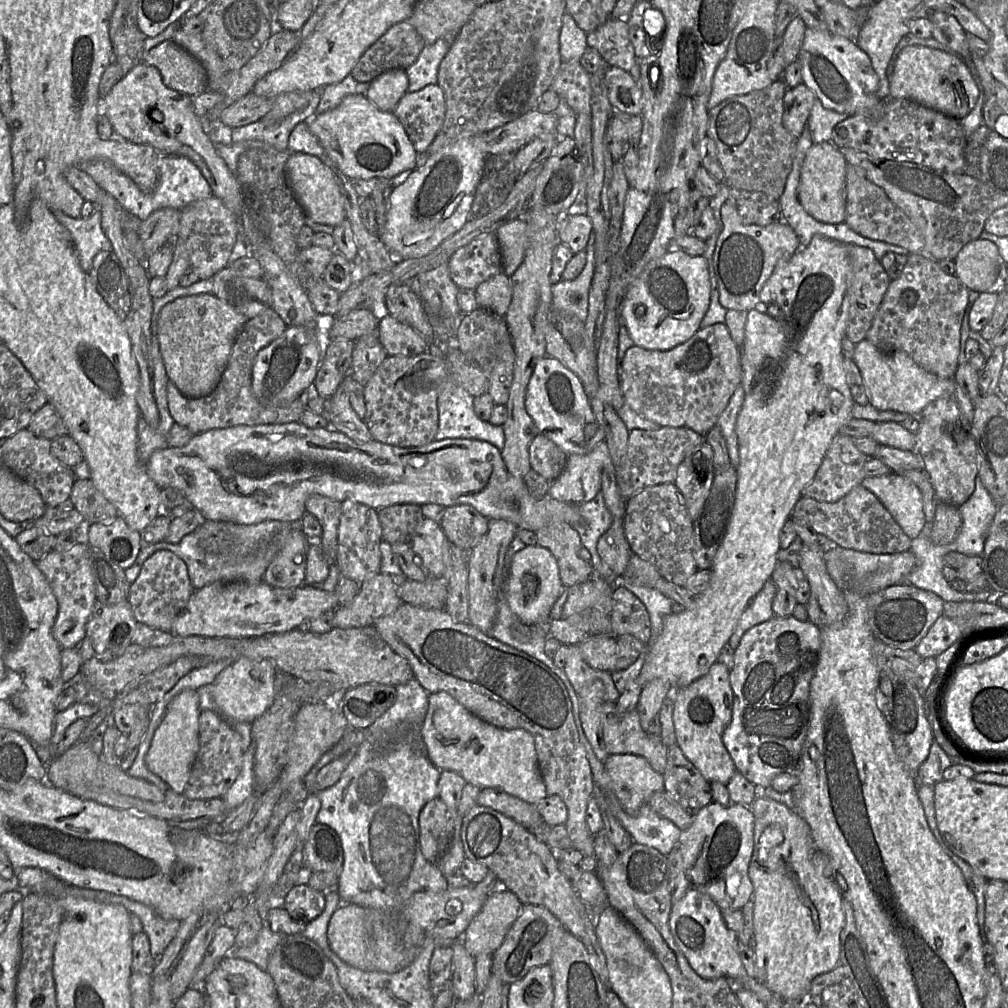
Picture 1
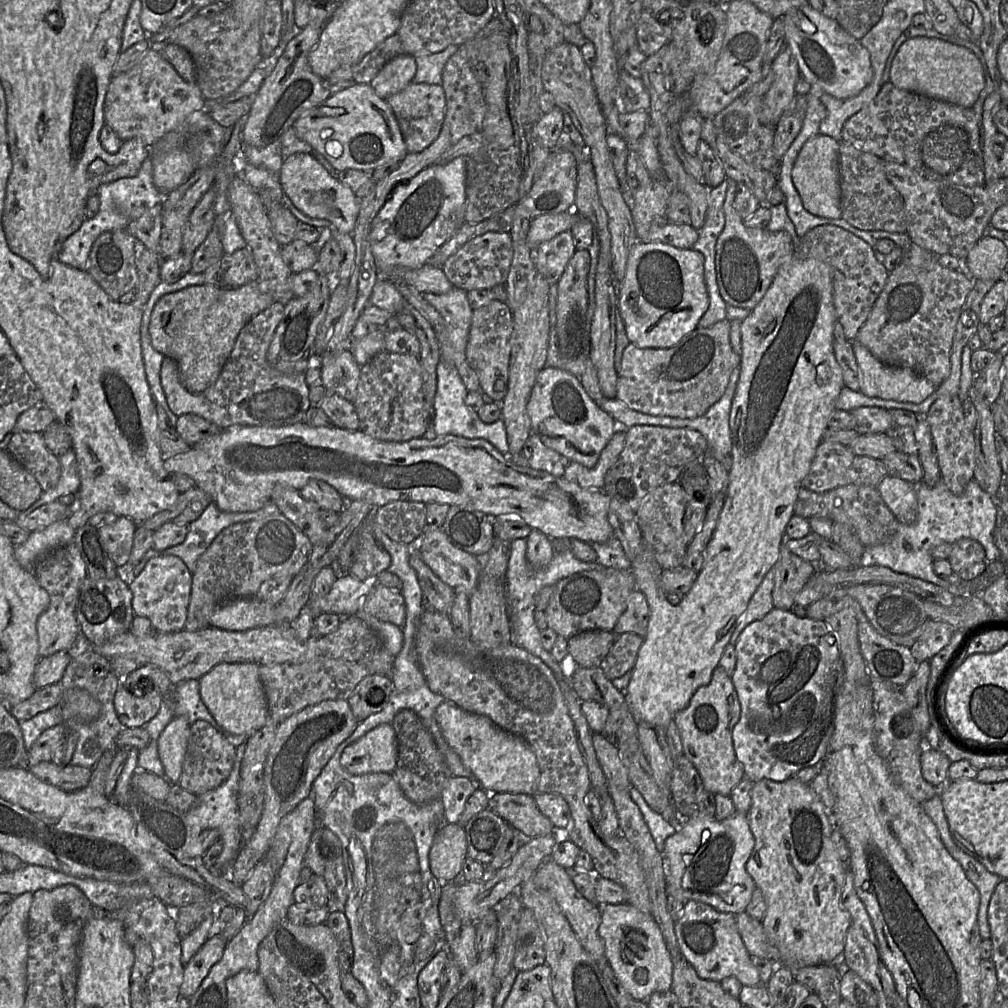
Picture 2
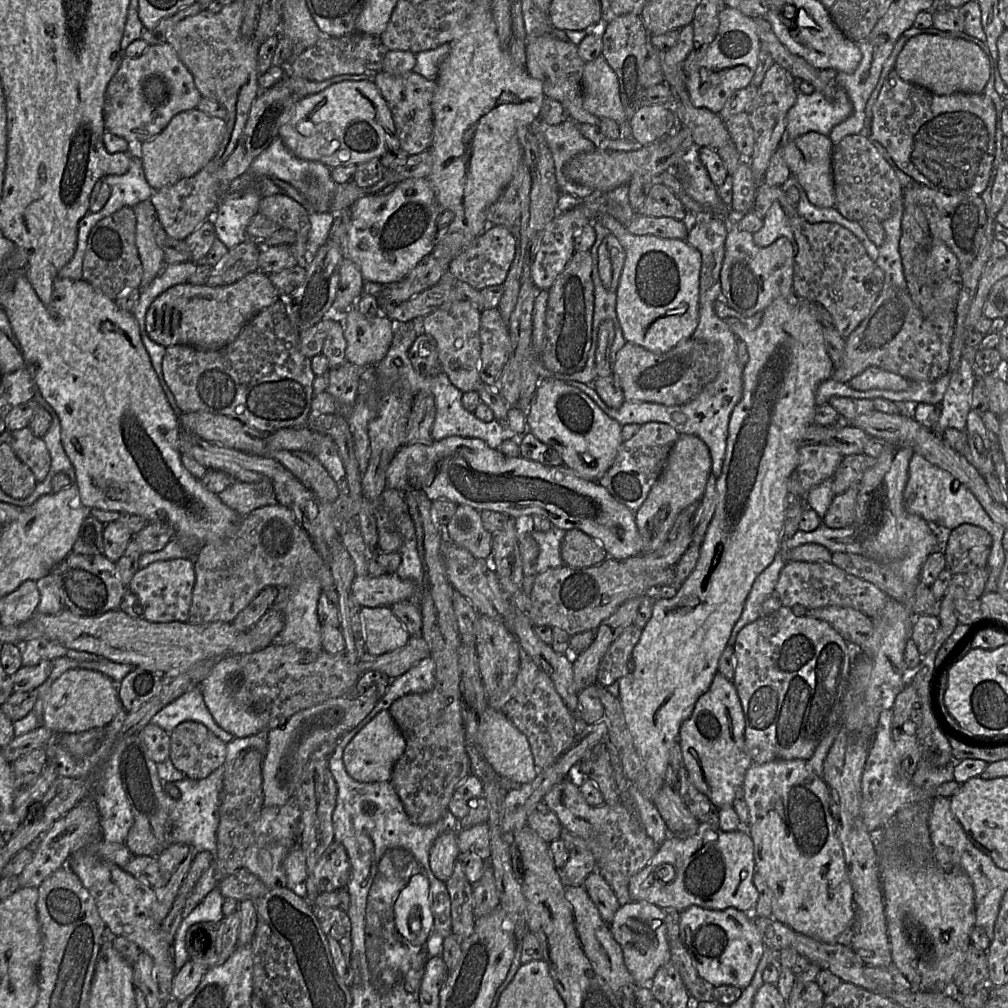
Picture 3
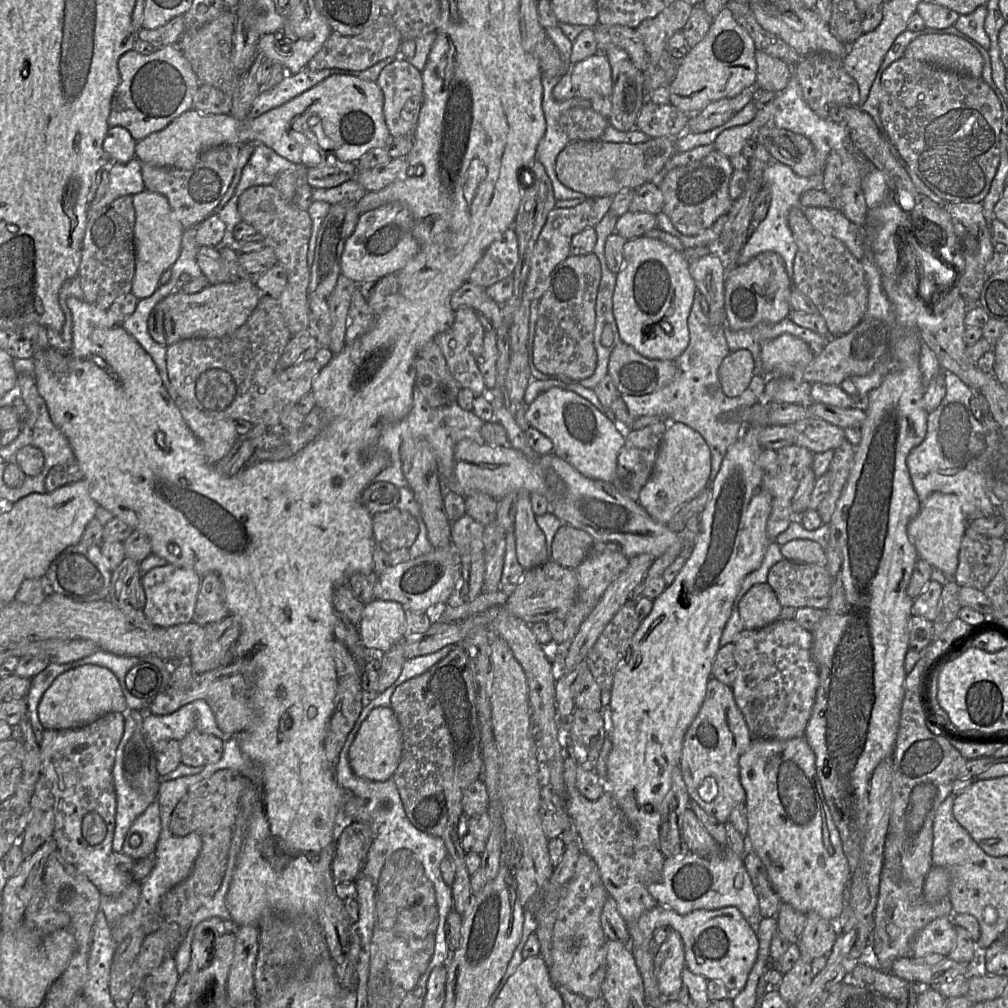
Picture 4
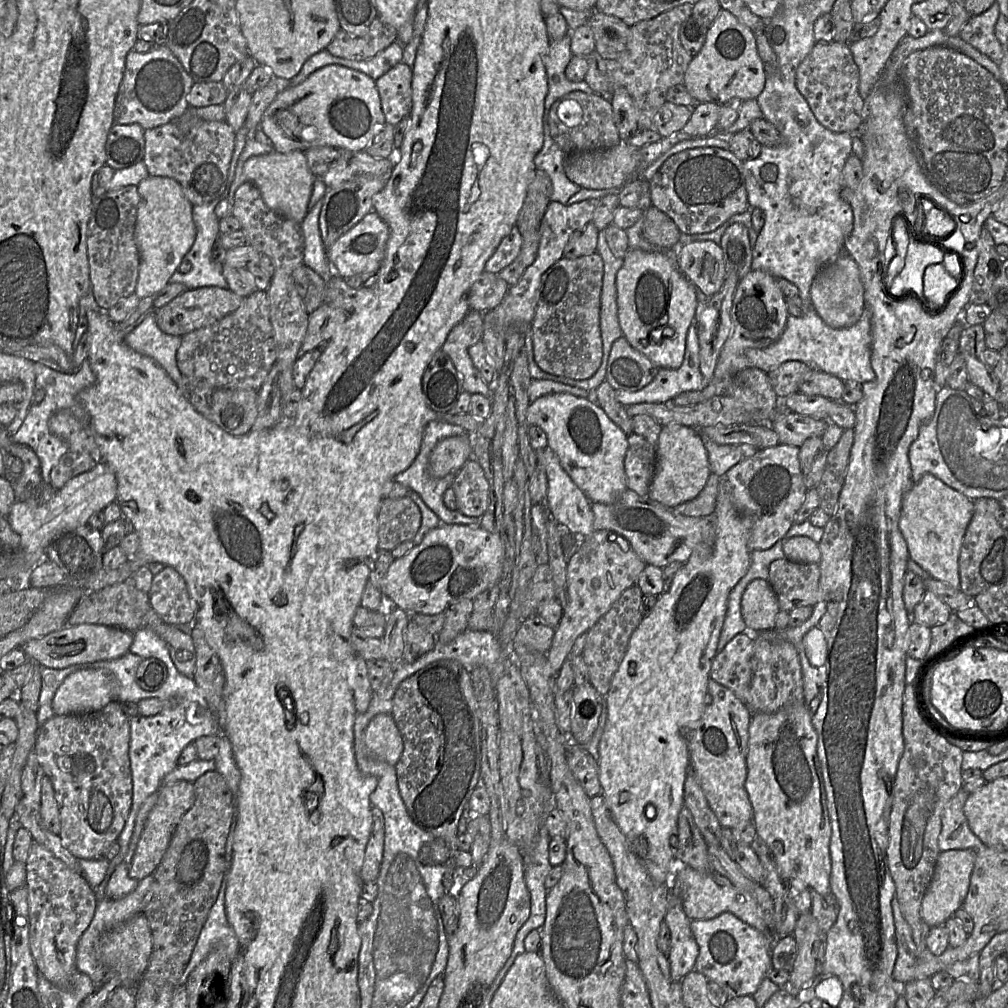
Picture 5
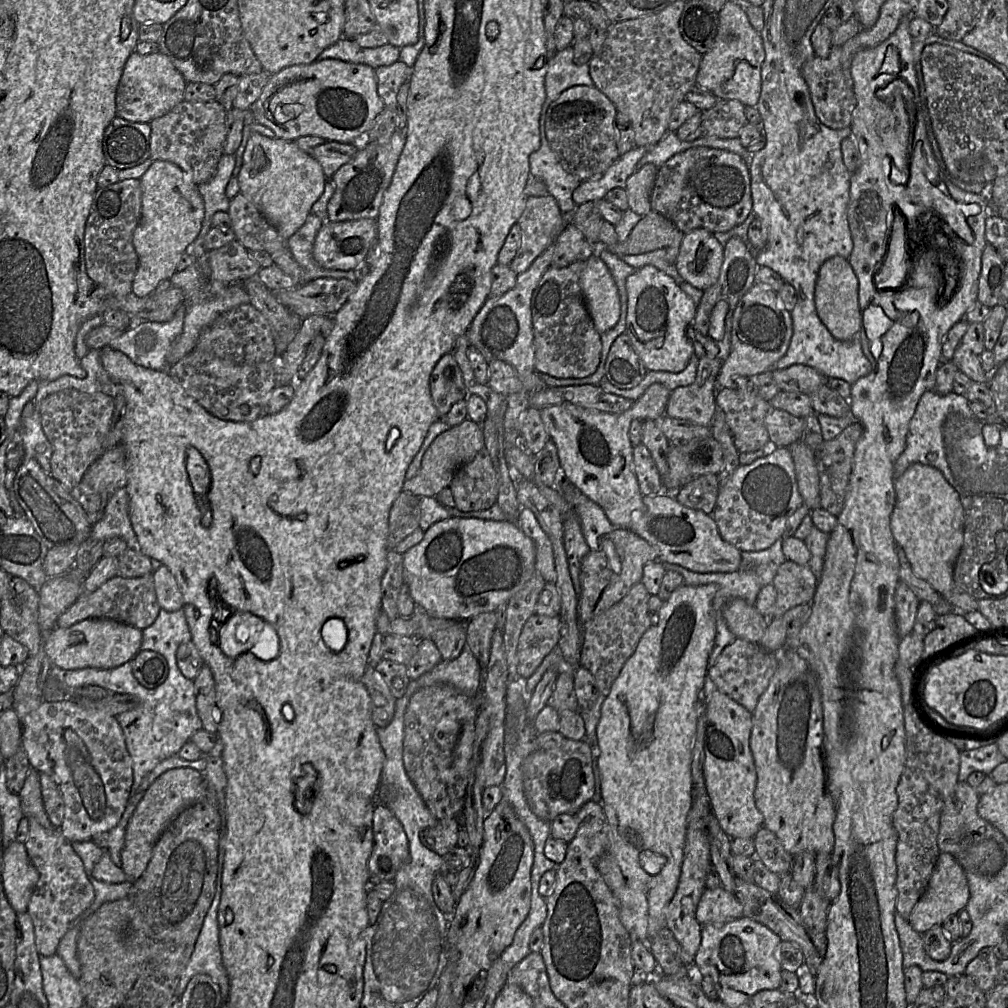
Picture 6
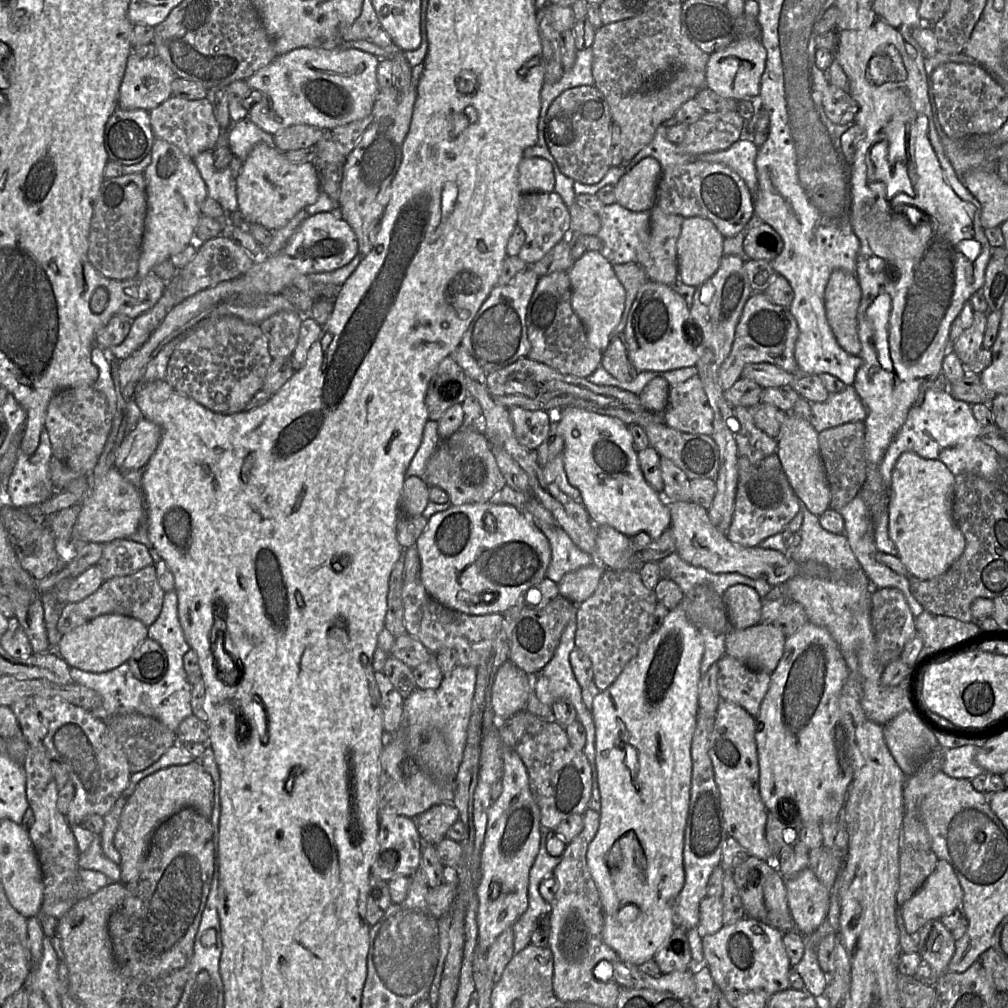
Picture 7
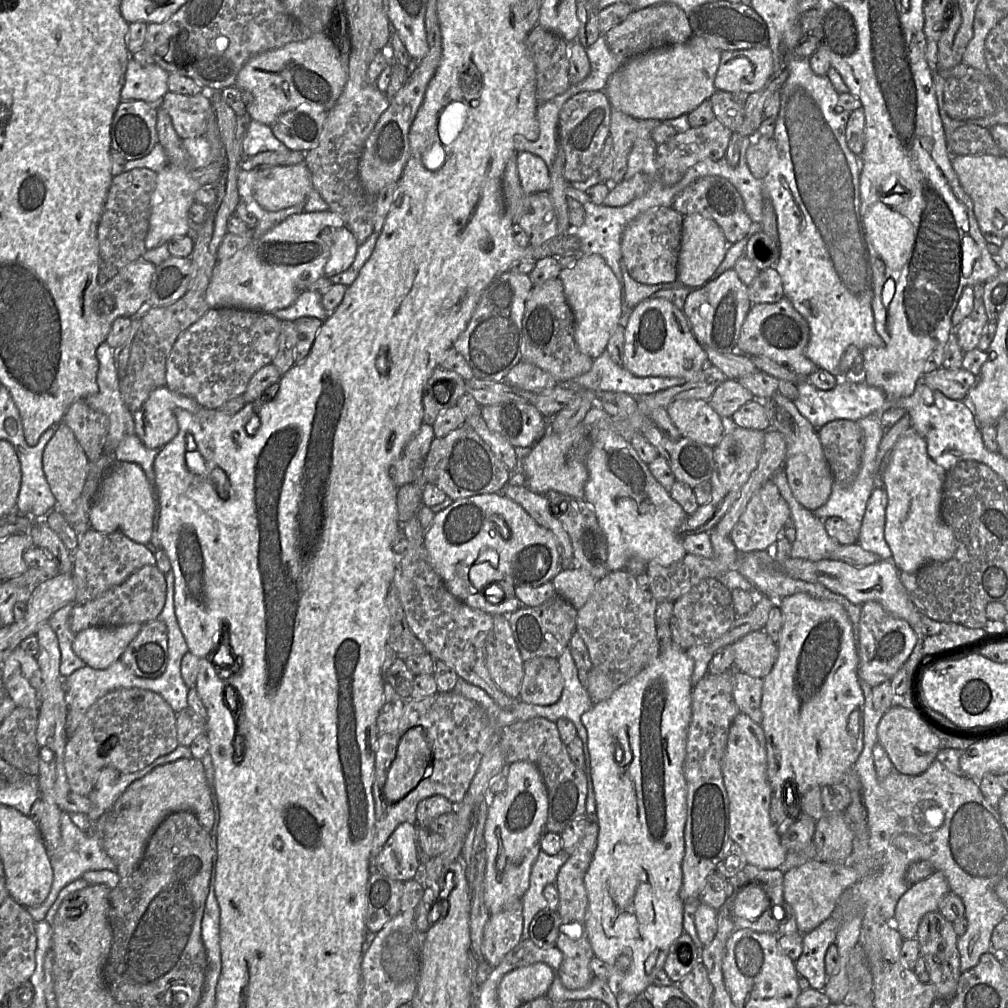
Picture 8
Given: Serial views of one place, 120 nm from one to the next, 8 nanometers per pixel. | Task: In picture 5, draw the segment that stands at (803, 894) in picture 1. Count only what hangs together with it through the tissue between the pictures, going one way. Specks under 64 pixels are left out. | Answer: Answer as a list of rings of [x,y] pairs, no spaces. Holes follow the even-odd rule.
[[[806,705],[787,707],[773,714],[755,713],[749,725],[745,789],[753,808],[756,834],[773,853],[782,878],[801,881],[821,895],[831,892],[831,823],[822,767],[817,753],[818,736]]]

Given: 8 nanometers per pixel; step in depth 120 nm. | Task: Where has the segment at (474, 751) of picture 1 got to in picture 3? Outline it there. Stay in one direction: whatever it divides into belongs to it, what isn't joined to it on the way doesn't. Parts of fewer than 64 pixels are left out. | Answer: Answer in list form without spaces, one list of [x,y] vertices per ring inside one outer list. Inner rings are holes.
[[[492,707],[486,708],[479,722],[478,744],[494,771],[510,783],[526,784],[538,774],[527,737],[503,713]]]

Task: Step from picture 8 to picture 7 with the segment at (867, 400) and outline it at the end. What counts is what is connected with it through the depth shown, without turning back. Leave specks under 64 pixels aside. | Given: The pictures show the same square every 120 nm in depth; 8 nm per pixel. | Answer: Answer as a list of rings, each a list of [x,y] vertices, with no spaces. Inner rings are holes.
[[[853,385],[843,391],[829,393],[824,402],[809,402],[810,423],[817,433],[848,422],[864,422],[867,409]]]

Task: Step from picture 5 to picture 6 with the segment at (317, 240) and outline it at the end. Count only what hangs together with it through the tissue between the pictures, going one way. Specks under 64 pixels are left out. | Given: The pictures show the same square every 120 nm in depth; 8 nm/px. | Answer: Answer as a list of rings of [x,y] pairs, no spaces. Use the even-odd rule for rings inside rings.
[[[310,213],[304,224],[287,239],[287,247],[295,260],[304,269],[306,282],[319,278],[347,278],[354,281],[353,270],[326,269],[318,265],[314,260],[312,254],[314,241],[324,221],[325,217]]]

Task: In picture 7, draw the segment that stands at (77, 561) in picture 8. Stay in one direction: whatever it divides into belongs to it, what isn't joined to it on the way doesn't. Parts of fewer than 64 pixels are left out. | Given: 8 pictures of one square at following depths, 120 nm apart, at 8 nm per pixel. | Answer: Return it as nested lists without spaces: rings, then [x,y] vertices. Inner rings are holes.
[[[116,539],[103,544],[102,556],[96,565],[104,581],[107,581],[154,566],[154,562],[145,545],[128,539]]]

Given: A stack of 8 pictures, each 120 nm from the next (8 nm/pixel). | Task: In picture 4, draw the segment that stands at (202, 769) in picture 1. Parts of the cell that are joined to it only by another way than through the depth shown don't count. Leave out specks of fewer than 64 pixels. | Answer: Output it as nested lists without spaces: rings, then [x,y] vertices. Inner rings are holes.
[[[192,730],[180,740],[181,763],[187,766],[213,764],[222,757],[223,751],[223,740],[197,730]]]

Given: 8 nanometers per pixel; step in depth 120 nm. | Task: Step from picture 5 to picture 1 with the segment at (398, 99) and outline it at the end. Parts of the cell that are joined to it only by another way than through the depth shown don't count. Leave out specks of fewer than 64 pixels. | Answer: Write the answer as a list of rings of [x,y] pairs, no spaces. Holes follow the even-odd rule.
[[[438,84],[427,85],[416,92],[406,91],[393,110],[418,154],[427,152],[444,123],[445,113],[445,96]]]

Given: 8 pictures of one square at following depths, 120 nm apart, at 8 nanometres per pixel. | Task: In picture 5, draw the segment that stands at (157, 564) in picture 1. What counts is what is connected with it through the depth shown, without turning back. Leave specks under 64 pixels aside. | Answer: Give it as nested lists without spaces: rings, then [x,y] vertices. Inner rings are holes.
[[[171,566],[153,576],[149,601],[165,622],[174,626],[193,624],[195,605],[183,577]]]

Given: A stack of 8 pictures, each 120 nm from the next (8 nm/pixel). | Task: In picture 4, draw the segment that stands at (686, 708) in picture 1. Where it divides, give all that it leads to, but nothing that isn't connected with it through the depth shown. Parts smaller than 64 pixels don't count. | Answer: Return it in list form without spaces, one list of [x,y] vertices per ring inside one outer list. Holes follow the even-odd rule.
[[[711,677],[699,713],[685,733],[680,768],[691,800],[723,824],[729,822],[730,814],[737,805],[746,802],[746,792],[740,779],[739,760],[751,743],[751,733],[735,701],[732,688]]]

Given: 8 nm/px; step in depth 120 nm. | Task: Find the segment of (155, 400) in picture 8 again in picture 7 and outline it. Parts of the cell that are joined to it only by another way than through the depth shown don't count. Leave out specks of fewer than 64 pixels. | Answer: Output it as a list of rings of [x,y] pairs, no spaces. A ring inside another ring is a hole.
[[[142,417],[117,449],[114,466],[121,471],[144,469],[160,439],[160,427]]]

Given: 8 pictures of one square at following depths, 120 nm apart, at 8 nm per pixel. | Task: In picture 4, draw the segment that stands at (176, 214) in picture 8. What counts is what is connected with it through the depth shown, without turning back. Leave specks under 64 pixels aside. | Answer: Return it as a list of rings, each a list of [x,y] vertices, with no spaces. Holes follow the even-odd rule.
[[[145,189],[132,198],[135,209],[136,266],[131,292],[140,300],[150,297],[158,289],[161,275],[178,259],[185,229],[175,217],[165,196]]]

